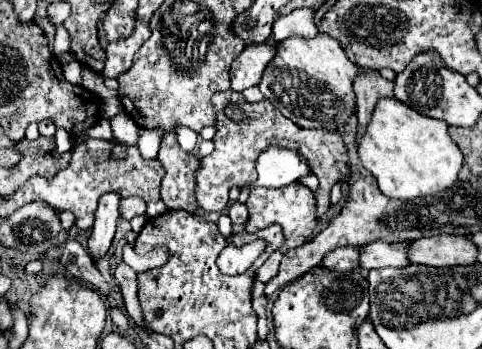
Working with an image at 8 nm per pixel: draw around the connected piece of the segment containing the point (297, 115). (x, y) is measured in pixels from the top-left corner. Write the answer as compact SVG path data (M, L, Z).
M319 32L313 38L291 36L277 42L277 52L263 72L259 90L297 126L337 130L337 126L343 126L355 112L355 94L351 86L355 72L357 66L345 58L345 52L329 34Z

